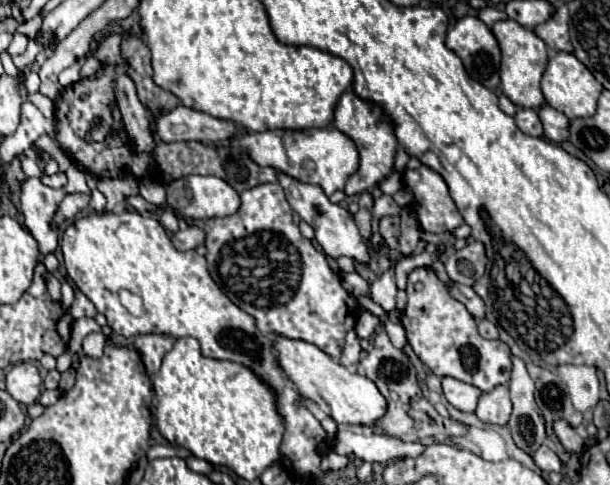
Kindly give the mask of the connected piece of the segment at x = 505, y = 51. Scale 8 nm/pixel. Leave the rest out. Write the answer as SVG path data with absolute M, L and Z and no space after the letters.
M512 19L496 21L492 25L492 33L500 43L500 86L502 93L506 97L510 97L514 105L538 109L544 103L544 95L540 91L540 77L542 77L546 61L548 61L546 43L532 29L526 29L520 23L514 23Z

